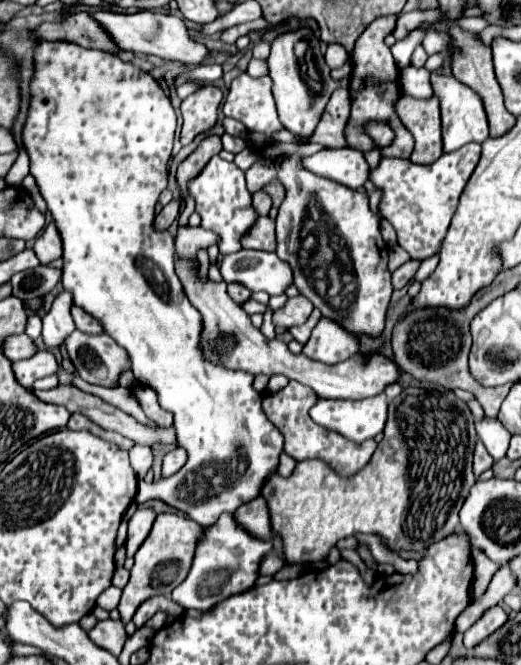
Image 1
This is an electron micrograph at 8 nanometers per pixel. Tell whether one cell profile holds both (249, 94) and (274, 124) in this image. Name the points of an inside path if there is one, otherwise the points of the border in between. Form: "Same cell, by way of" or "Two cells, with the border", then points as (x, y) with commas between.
Same cell, by way of (268, 102)

